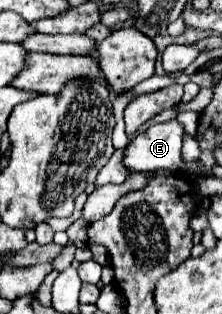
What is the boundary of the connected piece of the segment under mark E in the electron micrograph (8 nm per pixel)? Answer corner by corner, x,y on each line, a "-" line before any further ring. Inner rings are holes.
176,119
148,127
130,141
124,151
122,165
128,171
166,169
174,177
186,177
186,181
194,181
194,175
182,163
182,133
184,127

